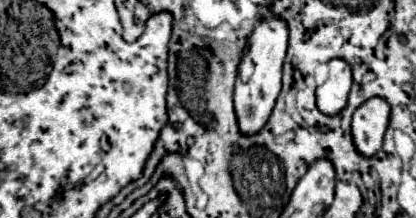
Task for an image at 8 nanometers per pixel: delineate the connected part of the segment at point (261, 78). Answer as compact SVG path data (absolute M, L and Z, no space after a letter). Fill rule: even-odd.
M268 16L266 20L256 22L256 28L254 28L254 32L248 40L248 48L246 48L246 54L250 56L250 60L254 64L254 72L244 82L238 76L236 88L234 88L234 112L236 112L240 134L254 136L268 122L274 102L280 94L280 86L282 86L282 62L286 56L286 48L288 48L288 26L284 20L280 20L276 16Z

